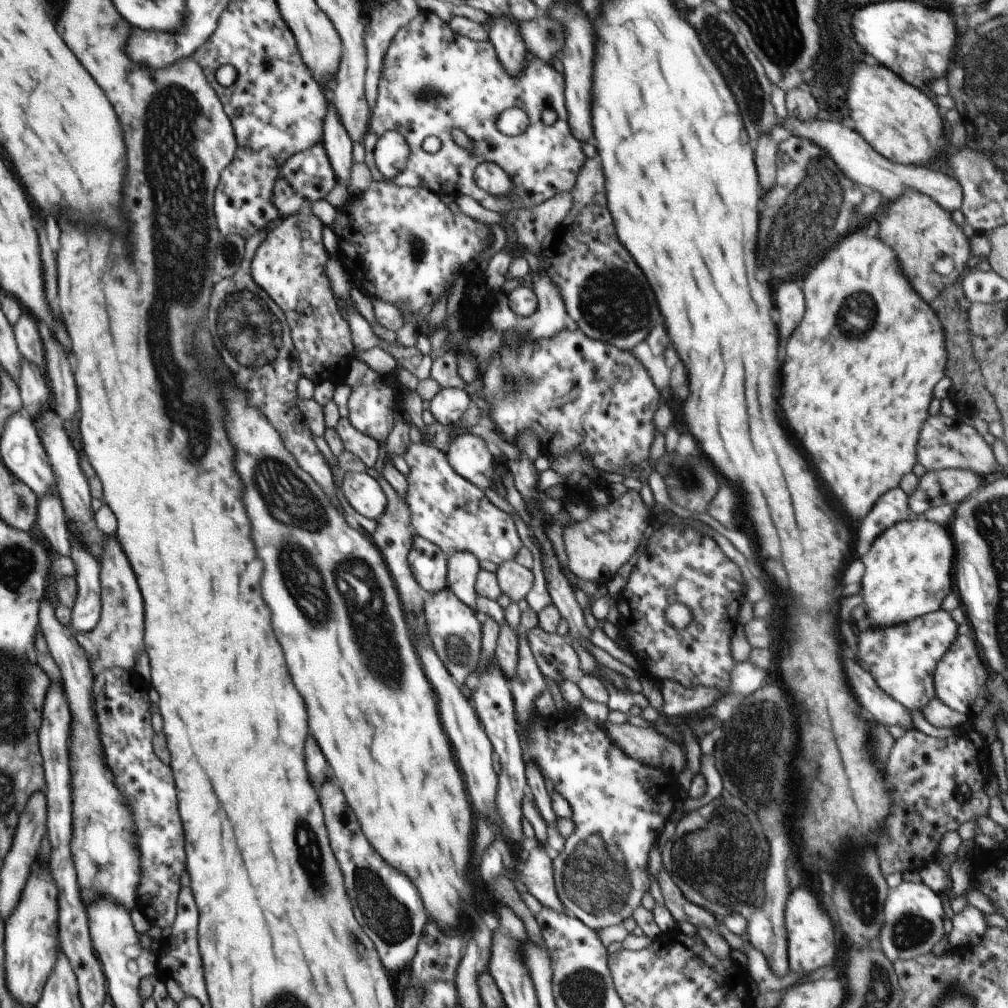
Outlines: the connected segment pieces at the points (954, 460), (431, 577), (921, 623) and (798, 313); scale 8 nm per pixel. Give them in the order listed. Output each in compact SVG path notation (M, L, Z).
M939 413L926 419L916 445L917 462L928 471L944 469L969 470L985 481L997 476L998 462L984 437L964 418L952 419Z
M414 533L408 562L414 578L428 594L447 586L447 556L427 538Z
M940 609L931 613L923 614L908 621L904 625L892 625L880 627L878 630L874 626L868 626L862 630L860 638L858 638L858 654L856 660L858 664L868 670L872 674L872 678L876 676L878 686L894 700L897 700L907 709L922 711L923 708L934 698L934 671L940 659L946 654L954 639L958 636L958 624L952 619L950 611Z
M784 282L776 290L776 322L782 336L790 336L804 316L804 294L800 284Z

